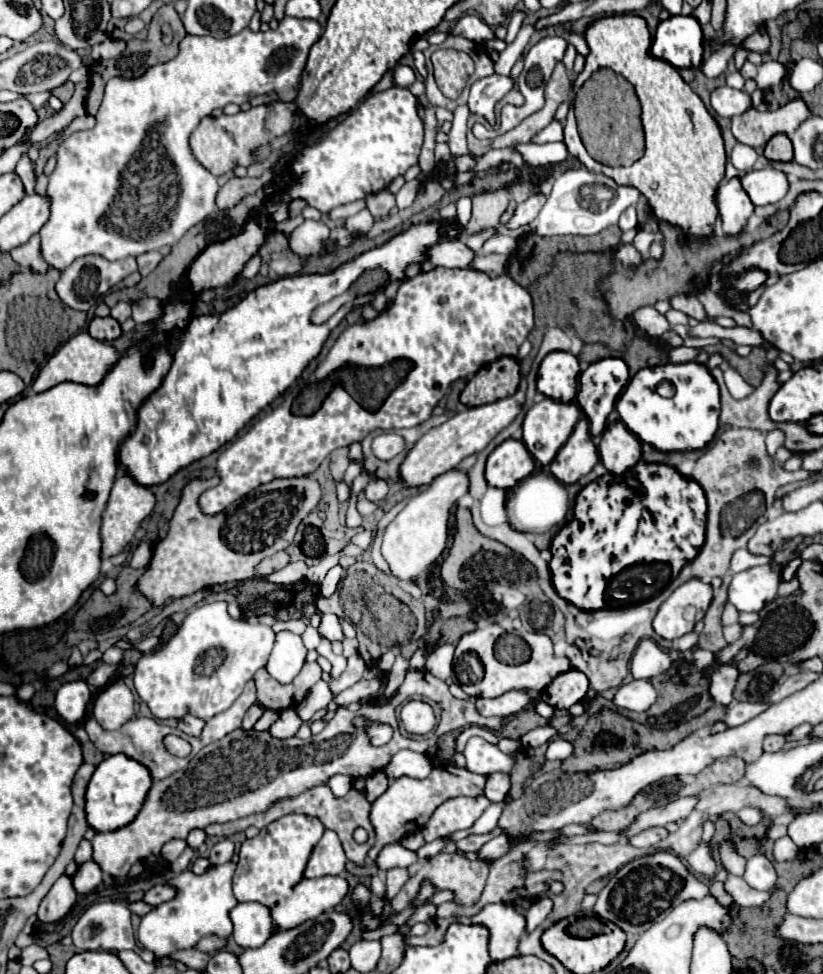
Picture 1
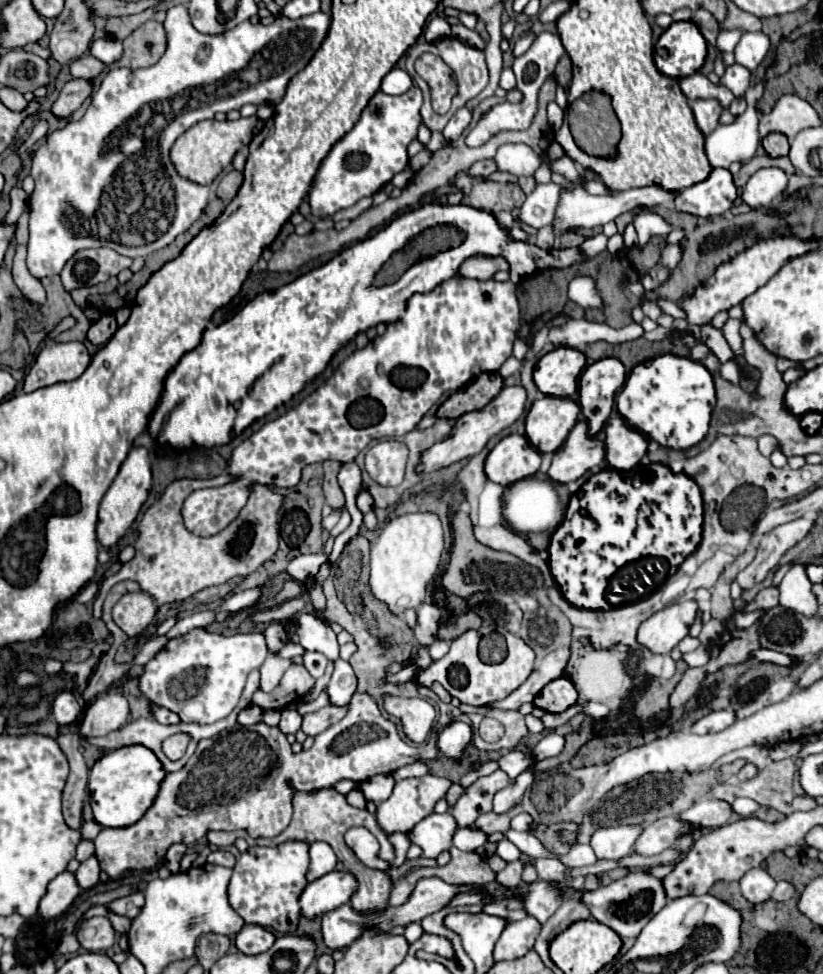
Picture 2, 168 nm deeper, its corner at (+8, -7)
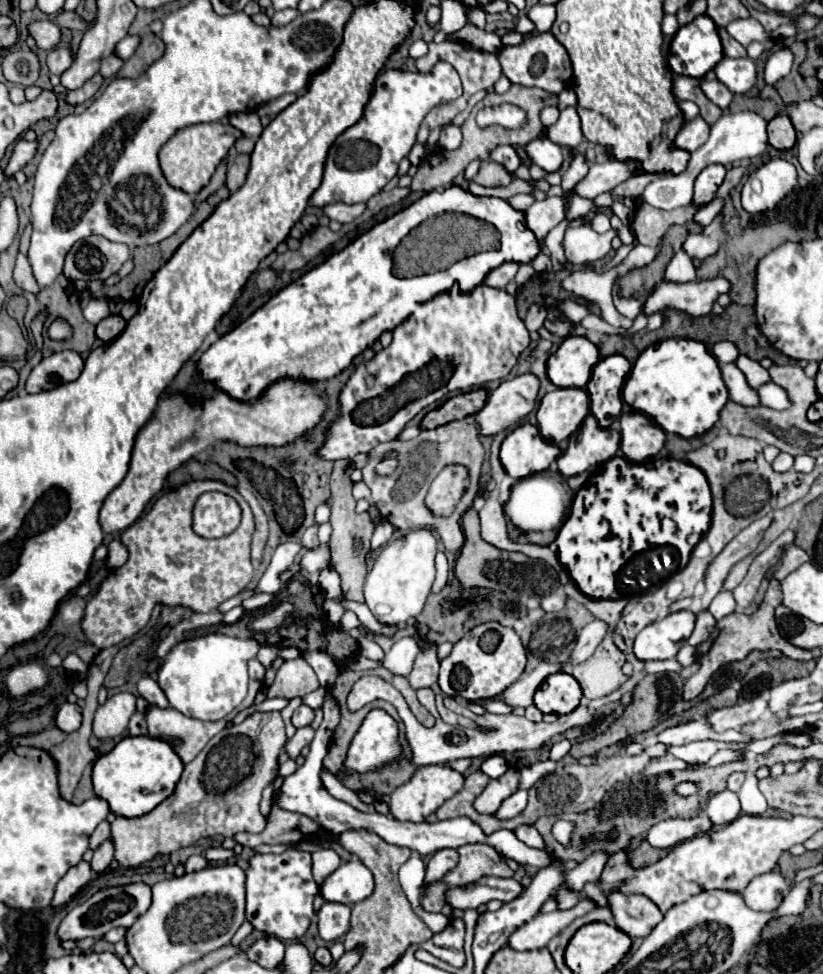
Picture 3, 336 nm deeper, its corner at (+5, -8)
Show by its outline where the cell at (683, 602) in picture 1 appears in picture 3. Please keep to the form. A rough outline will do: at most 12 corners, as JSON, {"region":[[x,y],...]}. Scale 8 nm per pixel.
{"region":[[691,610],[645,626],[639,660],[669,660],[695,628]]}

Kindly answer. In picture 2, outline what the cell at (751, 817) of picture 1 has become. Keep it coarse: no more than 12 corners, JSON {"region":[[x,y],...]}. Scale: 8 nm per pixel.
{"region":[[738,797],[732,809],[750,817],[760,805],[754,799]]}

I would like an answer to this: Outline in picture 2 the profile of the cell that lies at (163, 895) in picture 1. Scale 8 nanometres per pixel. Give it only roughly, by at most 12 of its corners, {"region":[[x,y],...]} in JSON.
{"region":[[144,893],[114,899],[108,911],[134,919],[144,907]]}

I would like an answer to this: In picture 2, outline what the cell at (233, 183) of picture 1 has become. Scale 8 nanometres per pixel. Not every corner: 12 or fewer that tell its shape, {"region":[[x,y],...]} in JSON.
{"region":[[236,169],[222,177],[216,195],[230,203],[242,185]]}

